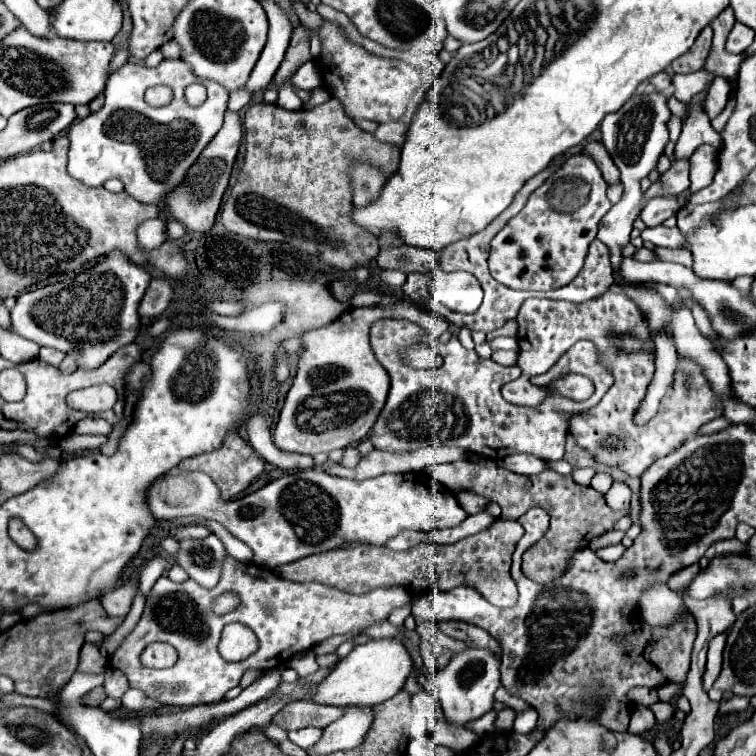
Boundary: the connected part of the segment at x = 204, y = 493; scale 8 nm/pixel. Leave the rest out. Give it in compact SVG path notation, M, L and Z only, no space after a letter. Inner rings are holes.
M172 468L168 474L152 482L146 496L148 508L156 520L170 520L178 516L204 516L220 522L232 536L248 544L254 552L254 564L260 568L274 570L288 562L296 562L304 556L340 548L348 542L368 542L368 544L386 544L390 538L398 536L404 530L440 530L454 528L466 520L466 510L458 504L450 488L440 484L432 472L408 472L408 474L382 474L368 480L350 480L340 476L330 476L318 468L302 470L296 474L286 474L264 488L234 500L224 500L218 486L204 472L188 472L182 468Z

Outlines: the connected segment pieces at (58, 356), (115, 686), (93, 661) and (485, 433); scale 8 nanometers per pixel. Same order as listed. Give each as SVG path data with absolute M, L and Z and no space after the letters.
M40 348L40 360L52 364L52 366L58 366L62 360L64 360L64 352L60 350L54 350L54 348Z
M112 668L106 670L106 680L104 680L106 696L120 700L128 688L130 688L128 680L126 680L126 676L120 670L112 670Z
M84 644L80 650L80 666L82 672L104 672L106 670L106 658L98 652L94 644Z
M388 319L375 322L370 329L374 354L390 374L390 394L370 436L374 448L378 450L416 450L430 444L442 444L466 448L468 452L486 456L496 462L518 452L530 452L546 462L556 462L564 456L570 418L580 410L596 406L596 402L600 402L600 398L612 386L612 376L598 362L596 348L582 340L564 352L548 372L532 376L532 382L550 382L568 372L584 374L594 384L594 394L590 400L570 404L568 398L548 396L548 402L542 402L538 408L514 406L502 398L500 388L506 382L522 376L522 370L518 366L502 366L492 358L484 360L474 350L468 350L466 356L466 348L462 348L456 334L452 334L448 342L438 342L436 346L438 354L442 356L440 368L416 370L404 364L402 354L406 348L419 343L419 330L419 326L410 326L407 321Z

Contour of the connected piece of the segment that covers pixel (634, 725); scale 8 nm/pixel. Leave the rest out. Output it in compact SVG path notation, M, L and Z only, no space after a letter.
M635 705L631 713L628 732L642 735L647 730L655 727L656 719L653 719L653 712L645 706Z

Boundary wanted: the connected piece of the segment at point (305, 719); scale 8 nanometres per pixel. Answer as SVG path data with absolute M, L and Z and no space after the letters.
M306 698L288 704L284 710L288 712L288 724L284 726L284 730L300 730L300 728L308 728L308 726L326 728L328 724L336 722L344 714L344 708L312 704Z

